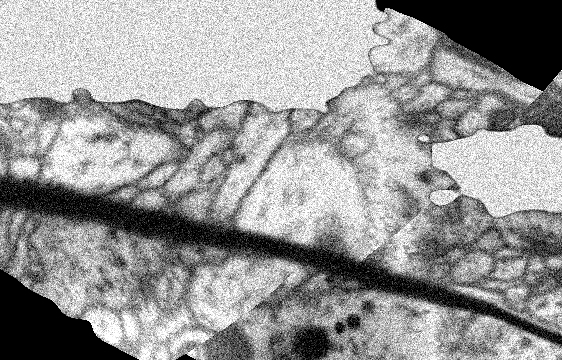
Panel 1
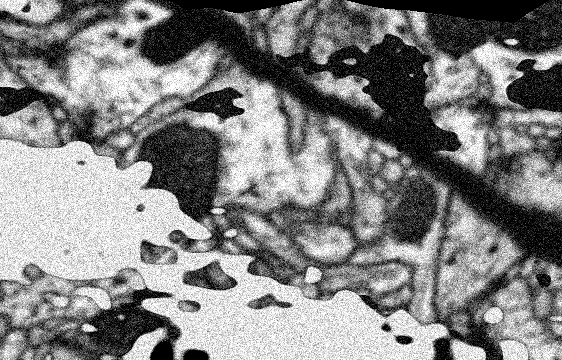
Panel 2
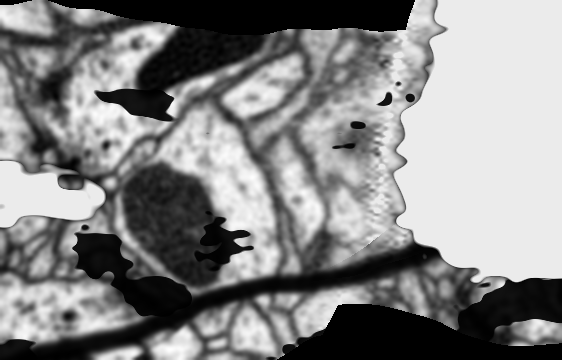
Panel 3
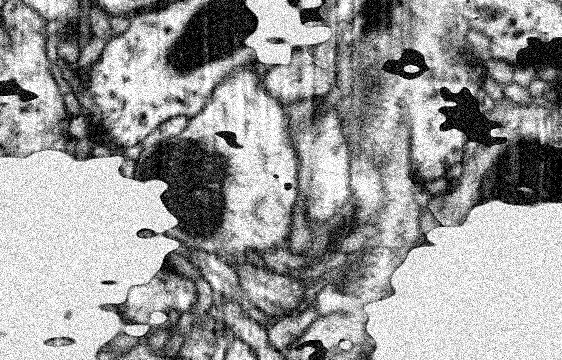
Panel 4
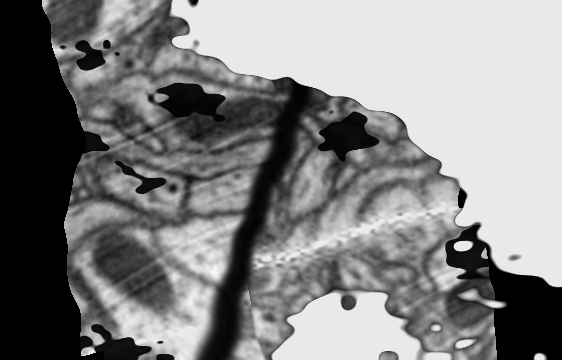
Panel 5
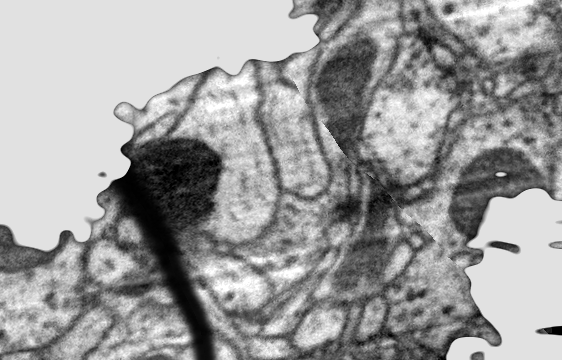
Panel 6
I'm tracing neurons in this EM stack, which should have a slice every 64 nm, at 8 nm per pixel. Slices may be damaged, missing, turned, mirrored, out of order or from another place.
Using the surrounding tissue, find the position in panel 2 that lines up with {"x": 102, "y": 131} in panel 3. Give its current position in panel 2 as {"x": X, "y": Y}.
{"x": 115, "y": 90}

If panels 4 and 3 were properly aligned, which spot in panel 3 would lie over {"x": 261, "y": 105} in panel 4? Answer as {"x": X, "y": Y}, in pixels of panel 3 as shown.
{"x": 218, "y": 118}

